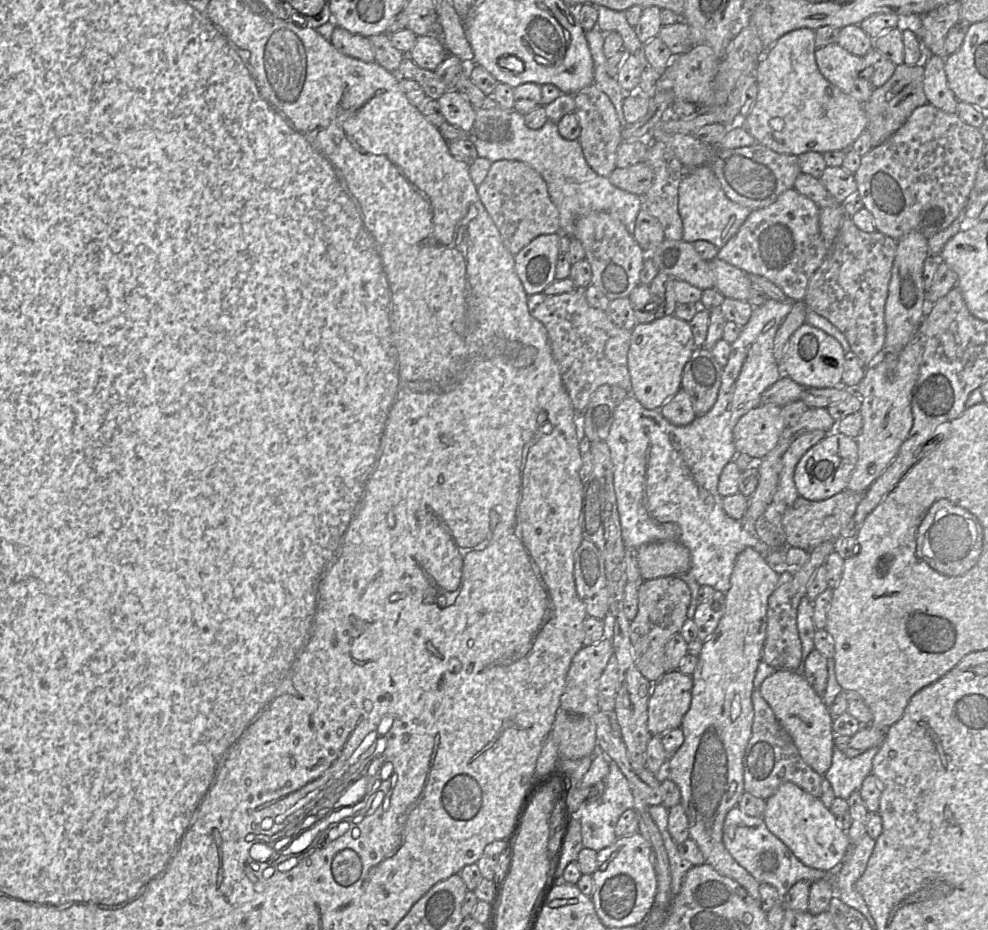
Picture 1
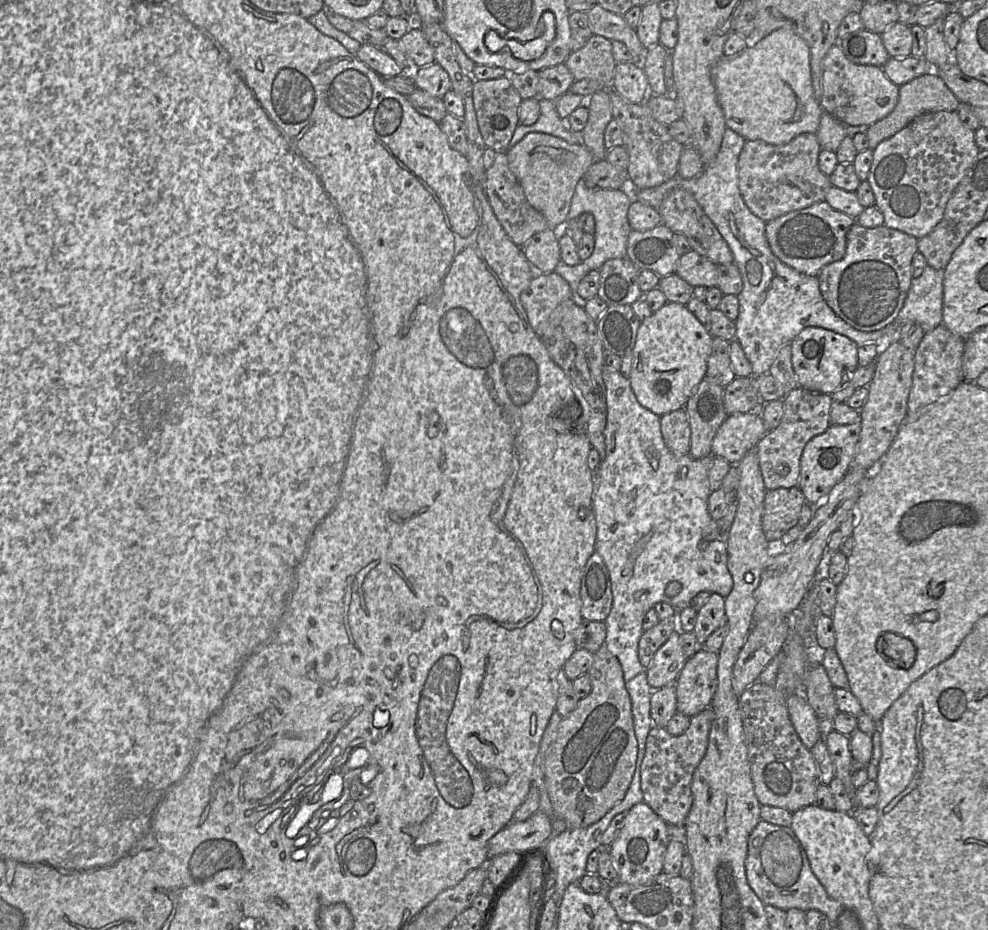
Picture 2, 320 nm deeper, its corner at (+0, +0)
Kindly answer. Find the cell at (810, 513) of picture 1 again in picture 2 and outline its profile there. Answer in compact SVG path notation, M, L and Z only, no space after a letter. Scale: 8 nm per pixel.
M799 487L767 490L763 509L763 531L775 548L800 518L805 496Z

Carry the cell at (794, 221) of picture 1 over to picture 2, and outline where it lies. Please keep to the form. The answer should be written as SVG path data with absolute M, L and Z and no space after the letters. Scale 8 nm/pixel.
M822 201L766 222L765 234L772 253L781 262L803 274L818 276L825 265L843 258L846 234L854 223L856 219Z

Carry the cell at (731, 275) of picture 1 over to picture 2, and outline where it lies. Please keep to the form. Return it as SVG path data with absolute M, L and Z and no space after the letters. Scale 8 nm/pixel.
M695 250L680 256L675 274L692 287L712 288L717 286L717 265Z

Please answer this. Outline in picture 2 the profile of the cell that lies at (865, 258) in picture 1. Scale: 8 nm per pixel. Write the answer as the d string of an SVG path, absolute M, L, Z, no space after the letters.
M854 223L846 234L842 259L825 265L817 278L827 305L848 325L863 332L878 331L893 323L899 314L912 282L912 260L918 251L918 239L885 225L866 228Z

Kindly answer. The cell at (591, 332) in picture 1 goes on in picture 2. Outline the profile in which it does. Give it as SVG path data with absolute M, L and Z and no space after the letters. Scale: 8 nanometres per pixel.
M555 272L536 273L530 285L520 295L528 321L540 339L545 334L547 321L562 302L573 299L567 281Z

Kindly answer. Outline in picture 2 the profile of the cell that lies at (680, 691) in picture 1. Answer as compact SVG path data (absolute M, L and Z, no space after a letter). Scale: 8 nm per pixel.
M700 648L689 657L675 680L676 709L693 717L708 708L717 689L718 653Z

